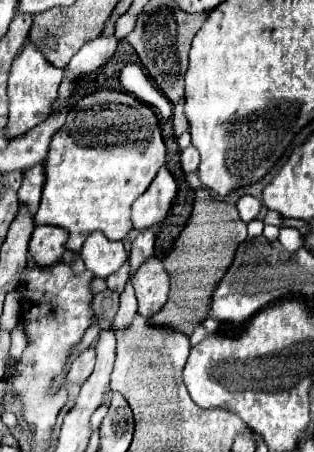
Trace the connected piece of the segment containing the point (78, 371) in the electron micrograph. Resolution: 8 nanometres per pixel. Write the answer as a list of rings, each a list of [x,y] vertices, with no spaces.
[[[87,348],[85,352],[81,352],[69,366],[69,382],[85,382],[95,366],[95,350]]]

